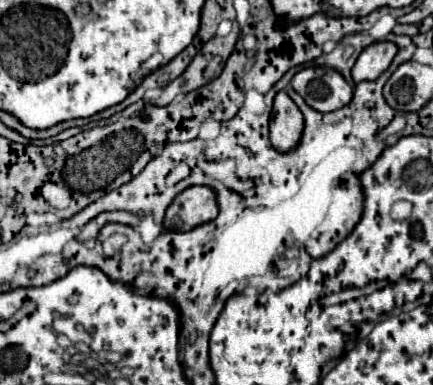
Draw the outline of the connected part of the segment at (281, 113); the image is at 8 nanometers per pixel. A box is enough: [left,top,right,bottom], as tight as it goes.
[270,92,304,152]

